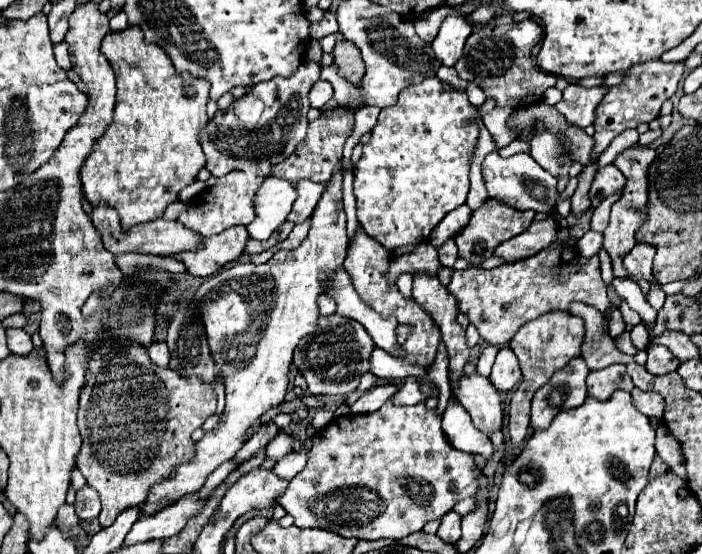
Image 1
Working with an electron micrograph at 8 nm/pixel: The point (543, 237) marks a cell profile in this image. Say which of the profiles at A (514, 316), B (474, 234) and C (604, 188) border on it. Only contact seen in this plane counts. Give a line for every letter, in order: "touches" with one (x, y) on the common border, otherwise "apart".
A: touches (535, 254)
B: touches (513, 237)
C: apart

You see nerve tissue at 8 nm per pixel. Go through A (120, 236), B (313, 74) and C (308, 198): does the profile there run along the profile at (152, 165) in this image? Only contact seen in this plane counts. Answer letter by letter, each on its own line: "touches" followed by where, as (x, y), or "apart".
A: touches (119, 215)
B: touches (200, 145)
C: apart

